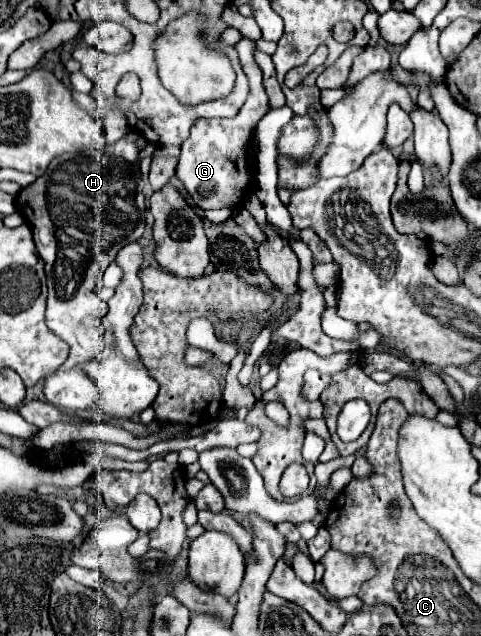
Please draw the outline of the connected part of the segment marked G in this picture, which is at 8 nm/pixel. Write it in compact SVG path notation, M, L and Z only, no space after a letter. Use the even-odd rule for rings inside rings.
M241 38L235 44L235 50L239 54L243 72L251 86L247 102L241 106L235 118L198 119L191 128L191 136L181 146L181 156L177 164L177 178L183 182L191 200L201 210L233 208L237 202L243 200L239 196L245 196L245 194L239 194L239 192L245 192L243 188L245 186L251 188L251 184L255 182L257 162L255 162L255 150L253 150L253 132L257 128L257 122L271 110L267 102L269 100L267 92L263 88L261 68L257 68L253 60L255 44L247 38ZM249 144L251 144L251 152L249 152ZM249 164L251 164L251 172L249 172Z

